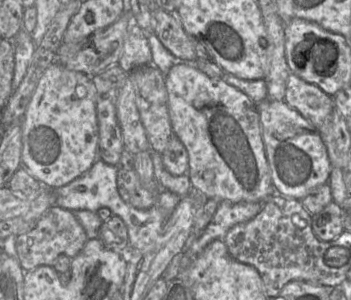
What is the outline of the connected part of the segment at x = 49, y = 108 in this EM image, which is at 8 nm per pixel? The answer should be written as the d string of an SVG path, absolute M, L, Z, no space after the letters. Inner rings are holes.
M53 62L44 71L21 121L22 166L46 188L65 186L86 173L98 158L99 126L96 111L97 90L92 77Z

